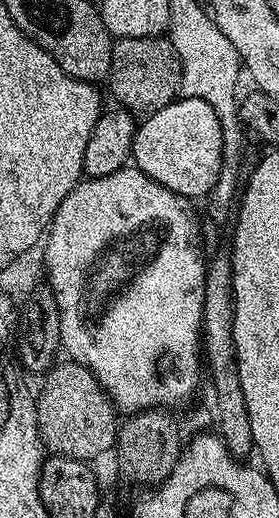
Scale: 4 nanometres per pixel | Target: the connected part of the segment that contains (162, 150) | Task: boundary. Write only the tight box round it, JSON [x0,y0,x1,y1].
[133,97,222,201]

